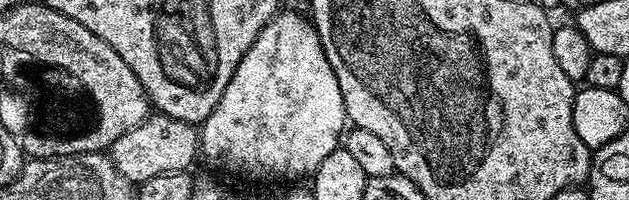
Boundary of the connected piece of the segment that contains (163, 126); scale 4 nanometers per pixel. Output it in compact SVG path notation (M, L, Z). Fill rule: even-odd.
M154 113L134 130L112 144L110 156L128 181L142 183L154 175L189 170L200 153L200 133L195 124L177 117Z

